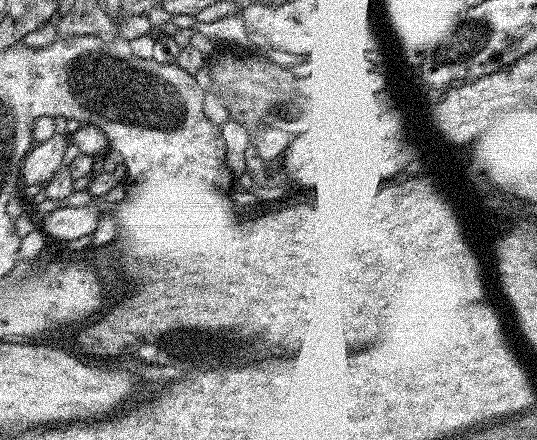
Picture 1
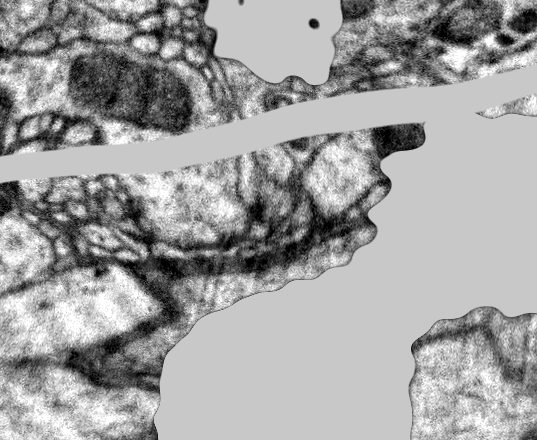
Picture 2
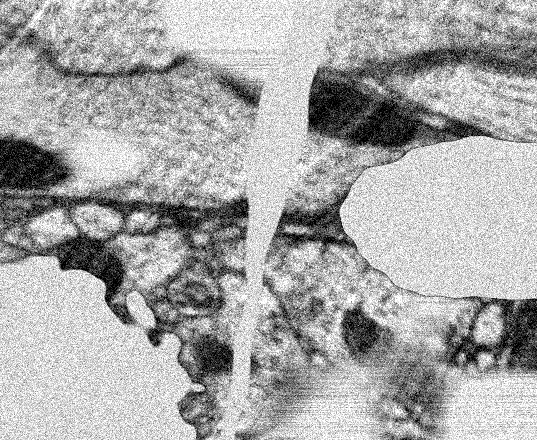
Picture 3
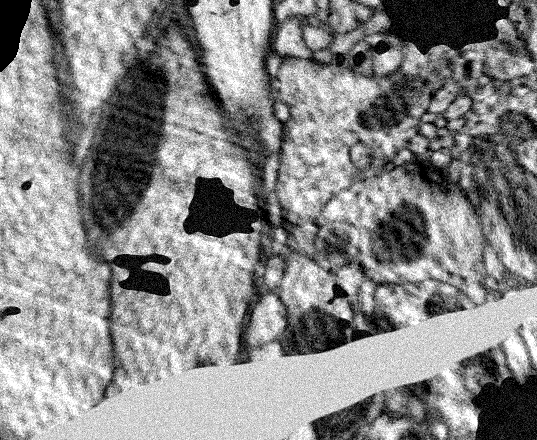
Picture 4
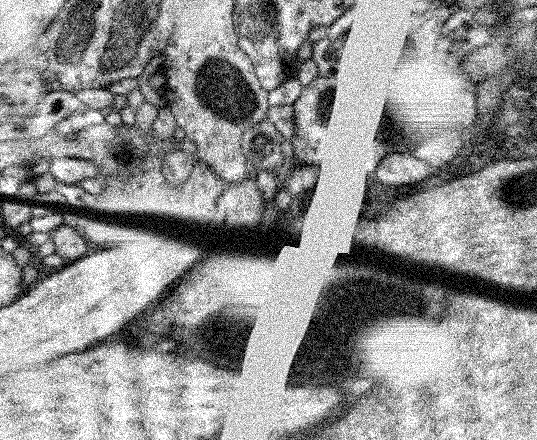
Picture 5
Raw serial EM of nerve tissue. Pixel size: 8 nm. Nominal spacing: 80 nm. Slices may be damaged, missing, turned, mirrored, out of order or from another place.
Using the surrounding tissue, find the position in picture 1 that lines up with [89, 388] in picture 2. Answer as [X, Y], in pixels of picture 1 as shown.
[84, 365]

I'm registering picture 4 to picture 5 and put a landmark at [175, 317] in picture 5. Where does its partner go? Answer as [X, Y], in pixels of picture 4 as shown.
[177, 70]

